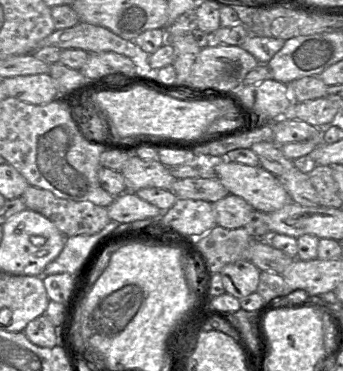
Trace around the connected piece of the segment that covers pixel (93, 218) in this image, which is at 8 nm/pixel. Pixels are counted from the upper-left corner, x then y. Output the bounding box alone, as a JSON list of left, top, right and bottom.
[20,185,111,238]

